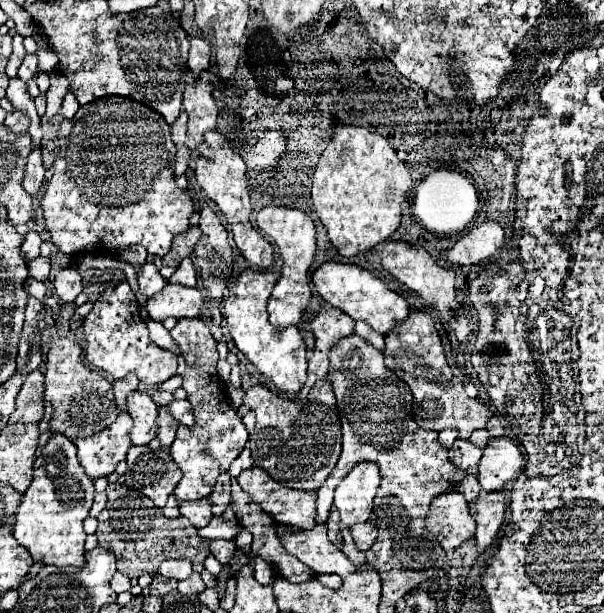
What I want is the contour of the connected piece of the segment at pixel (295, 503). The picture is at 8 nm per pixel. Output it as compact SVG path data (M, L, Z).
M252 466L248 470L244 470L238 478L238 484L244 492L248 492L260 506L264 512L268 512L276 522L280 524L288 524L288 526L296 526L302 530L310 530L316 526L314 522L314 510L316 510L316 492L302 492L302 490L290 490L280 486L278 482L274 482L266 470L260 470L258 466Z

